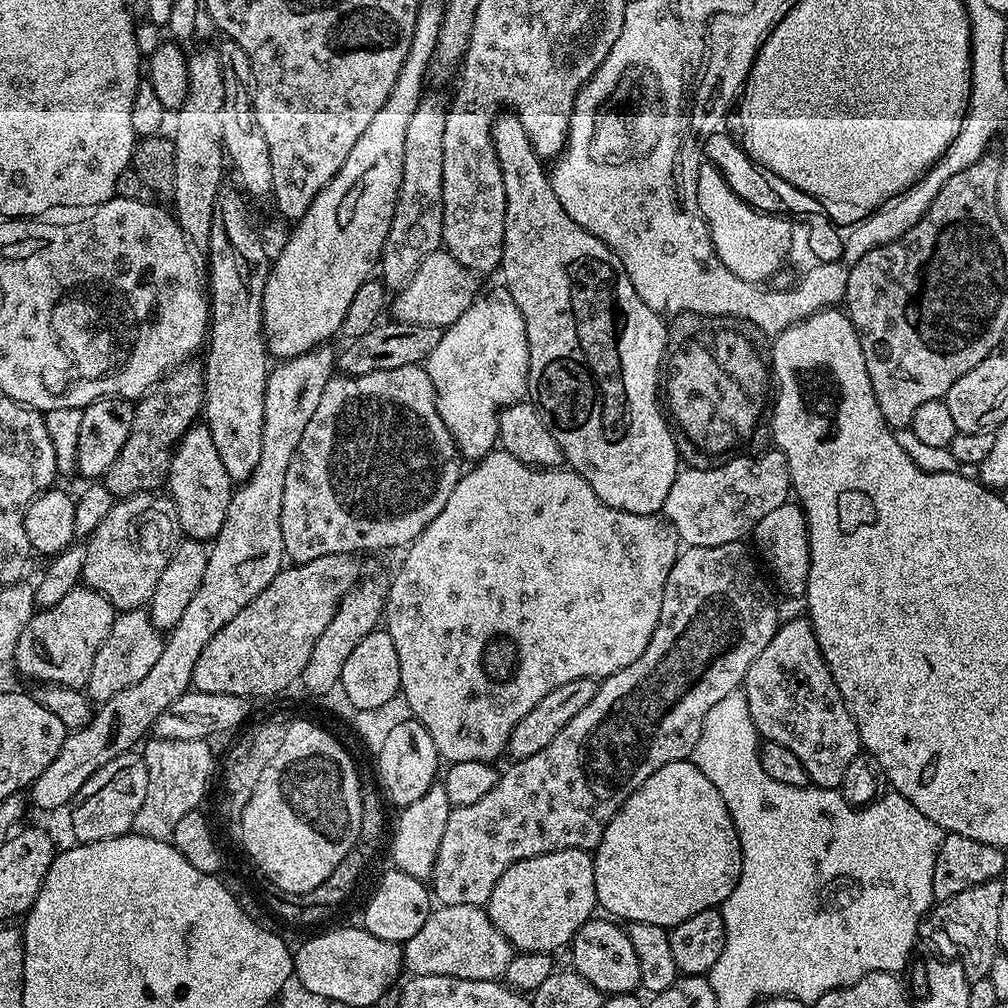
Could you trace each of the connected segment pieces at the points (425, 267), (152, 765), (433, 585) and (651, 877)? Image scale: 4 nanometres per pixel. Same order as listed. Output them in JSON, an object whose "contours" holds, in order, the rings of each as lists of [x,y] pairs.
{"contours":[[[[438,250],[425,258],[407,286],[395,293],[390,312],[396,315],[393,317],[399,323],[434,326],[443,330],[462,318],[462,314],[466,314],[466,310],[476,301],[476,280],[477,273],[463,268],[447,250]]],[[[152,738],[147,744],[148,749],[142,752],[148,771],[146,802],[142,810],[138,810],[132,826],[141,836],[168,840],[174,834],[174,826],[182,822],[182,817],[201,807],[200,803],[208,792],[208,783],[212,780],[212,771],[216,768],[216,756],[208,740]]],[[[493,450],[479,463],[469,468],[472,469],[469,472],[467,469],[461,475],[459,482],[454,486],[454,494],[450,494],[450,499],[447,500],[446,506],[442,506],[442,514],[438,514],[438,518],[434,518],[434,522],[430,522],[430,526],[426,526],[426,530],[417,540],[407,545],[406,551],[403,553],[403,555],[405,554],[404,565],[397,570],[396,577],[393,580],[391,578],[390,583],[387,585],[386,631],[390,634],[390,638],[398,650],[400,692],[404,693],[407,701],[410,702],[410,710],[413,717],[429,732],[439,755],[445,761],[454,764],[458,762],[482,762],[487,764],[489,762],[496,762],[500,755],[502,757],[505,755],[508,739],[514,728],[518,726],[518,722],[522,718],[526,718],[526,714],[530,714],[530,710],[534,710],[534,706],[538,706],[538,702],[542,702],[542,698],[546,698],[546,694],[550,694],[550,690],[554,690],[558,686],[566,686],[566,682],[574,682],[574,678],[586,678],[587,676],[603,678],[609,676],[626,666],[630,666],[630,662],[634,662],[643,654],[650,642],[650,638],[654,634],[654,630],[658,626],[658,618],[662,610],[662,594],[666,590],[666,578],[670,574],[677,556],[682,551],[682,541],[676,532],[676,527],[668,523],[663,515],[630,514],[626,510],[618,510],[614,506],[606,506],[606,502],[602,502],[602,498],[598,498],[598,494],[594,494],[590,482],[586,482],[586,478],[582,478],[567,467],[541,468],[526,462],[518,462],[518,458],[514,458],[506,451]]],[[[687,759],[670,762],[666,766],[662,766],[662,770],[654,770],[654,774],[650,774],[650,778],[646,778],[646,782],[642,782],[642,786],[638,786],[638,790],[634,790],[634,794],[630,794],[630,798],[626,798],[626,802],[618,810],[618,814],[614,814],[614,818],[606,826],[606,834],[602,834],[602,842],[594,849],[592,861],[594,862],[596,903],[601,909],[605,908],[608,911],[605,913],[609,917],[620,922],[634,924],[650,922],[654,926],[662,926],[671,930],[677,924],[686,922],[686,918],[694,918],[694,914],[702,914],[702,910],[720,908],[723,905],[725,898],[734,890],[734,886],[742,874],[742,846],[730,810],[726,806],[726,802],[722,802],[722,794],[718,794],[714,782],[710,782],[710,778],[706,778],[706,774],[702,774],[702,770],[698,770],[691,759]]]]}

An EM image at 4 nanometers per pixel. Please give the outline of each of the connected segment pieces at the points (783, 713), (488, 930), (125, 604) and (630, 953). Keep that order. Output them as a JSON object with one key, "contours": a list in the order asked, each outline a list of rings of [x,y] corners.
{"contours":[[[[804,618],[787,620],[777,627],[766,650],[762,650],[762,654],[758,654],[754,662],[750,662],[742,691],[746,694],[746,702],[750,706],[750,716],[757,733],[764,740],[778,742],[778,746],[786,746],[786,750],[797,755],[806,766],[809,781],[817,789],[836,790],[839,789],[842,778],[846,778],[846,769],[850,767],[850,762],[854,762],[854,758],[862,750],[860,728],[834,682],[811,623]]],[[[445,904],[437,907],[430,912],[422,928],[402,947],[403,967],[418,976],[500,980],[514,955],[512,943],[496,929],[487,911],[480,906]]],[[[155,491],[117,499],[87,539],[83,583],[101,592],[120,612],[144,608],[151,601],[154,586],[158,586],[158,578],[162,578],[162,570],[166,570],[181,539],[178,510],[171,496]]],[[[603,919],[587,920],[574,934],[570,945],[571,967],[582,978],[586,978],[590,986],[604,993],[605,997],[636,992],[642,984],[640,959],[630,942],[627,927],[621,926],[615,919]]]]}

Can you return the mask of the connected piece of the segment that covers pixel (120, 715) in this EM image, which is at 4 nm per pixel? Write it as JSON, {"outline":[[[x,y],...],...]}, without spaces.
{"outline":[[[328,346],[312,348],[306,354],[294,356],[277,363],[280,365],[278,365],[277,368],[275,365],[275,367],[269,371],[268,381],[266,382],[266,398],[264,399],[264,421],[262,422],[262,458],[258,460],[258,466],[254,470],[252,477],[250,477],[248,481],[245,481],[240,487],[237,487],[232,493],[232,501],[230,502],[230,510],[226,514],[226,522],[222,522],[222,530],[216,536],[215,540],[211,541],[206,574],[202,578],[202,586],[198,586],[198,594],[194,594],[194,598],[190,598],[190,606],[186,606],[186,611],[182,613],[182,618],[180,618],[175,627],[167,633],[162,654],[158,658],[158,662],[154,662],[154,667],[150,670],[150,674],[146,674],[146,678],[142,678],[142,682],[138,682],[126,690],[120,690],[118,694],[114,694],[114,698],[103,701],[103,703],[95,709],[93,718],[86,727],[69,731],[68,736],[62,742],[62,750],[58,750],[54,762],[50,762],[50,766],[46,766],[46,770],[42,770],[40,777],[30,786],[30,800],[35,807],[37,804],[38,807],[45,808],[48,812],[54,811],[55,808],[65,807],[64,809],[67,809],[69,805],[75,801],[84,783],[87,782],[95,772],[102,770],[102,766],[106,766],[106,762],[110,762],[122,754],[133,751],[133,749],[137,747],[135,744],[138,743],[140,739],[143,741],[145,737],[155,729],[156,719],[162,714],[162,710],[166,710],[166,706],[173,704],[182,693],[192,688],[192,675],[194,674],[195,667],[198,666],[198,658],[202,654],[202,650],[206,650],[210,638],[214,638],[214,634],[218,634],[218,630],[222,630],[222,626],[226,626],[226,622],[230,622],[234,619],[235,616],[280,573],[281,567],[286,560],[284,555],[284,543],[282,542],[282,522],[280,521],[282,518],[282,496],[286,490],[286,470],[290,470],[290,462],[302,442],[302,433],[306,430],[306,422],[310,422],[310,418],[314,418],[314,409],[318,407],[318,401],[322,399],[322,390],[326,390],[326,382],[330,382],[333,378],[334,369],[338,364],[338,356],[335,351],[332,353],[330,349],[331,347]]]}

